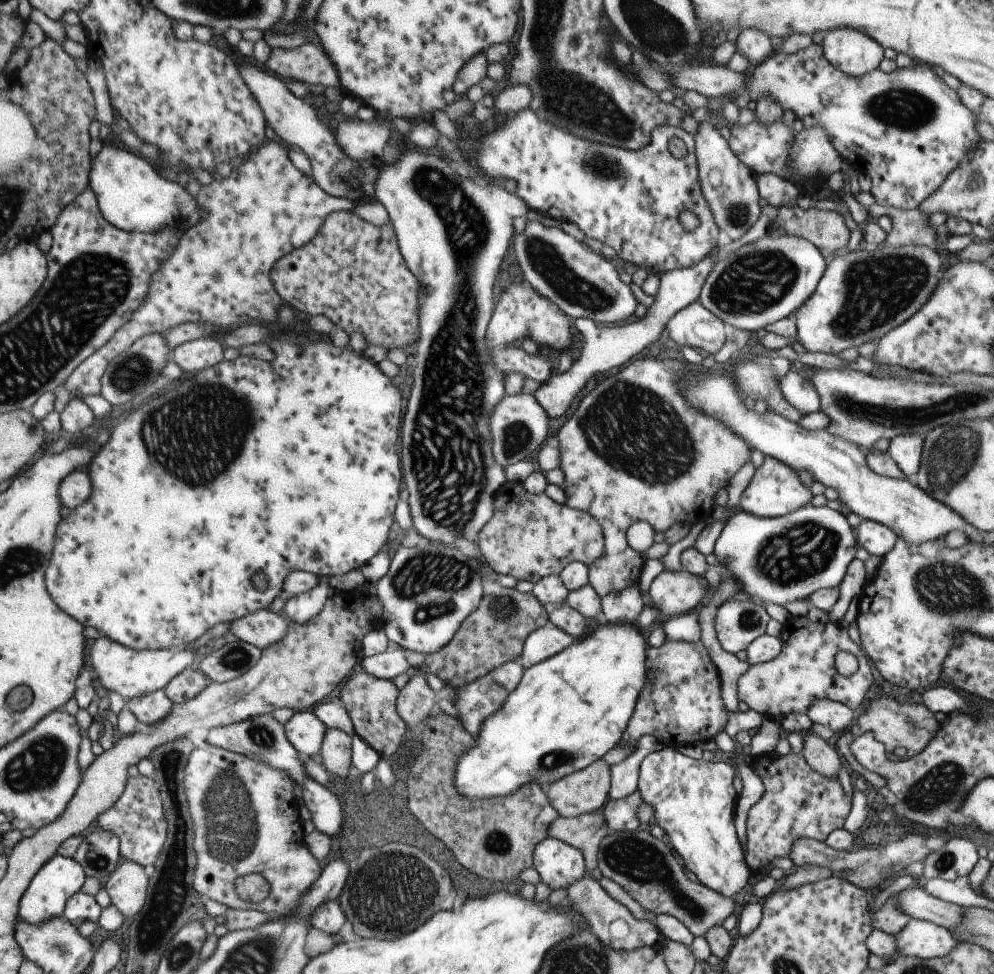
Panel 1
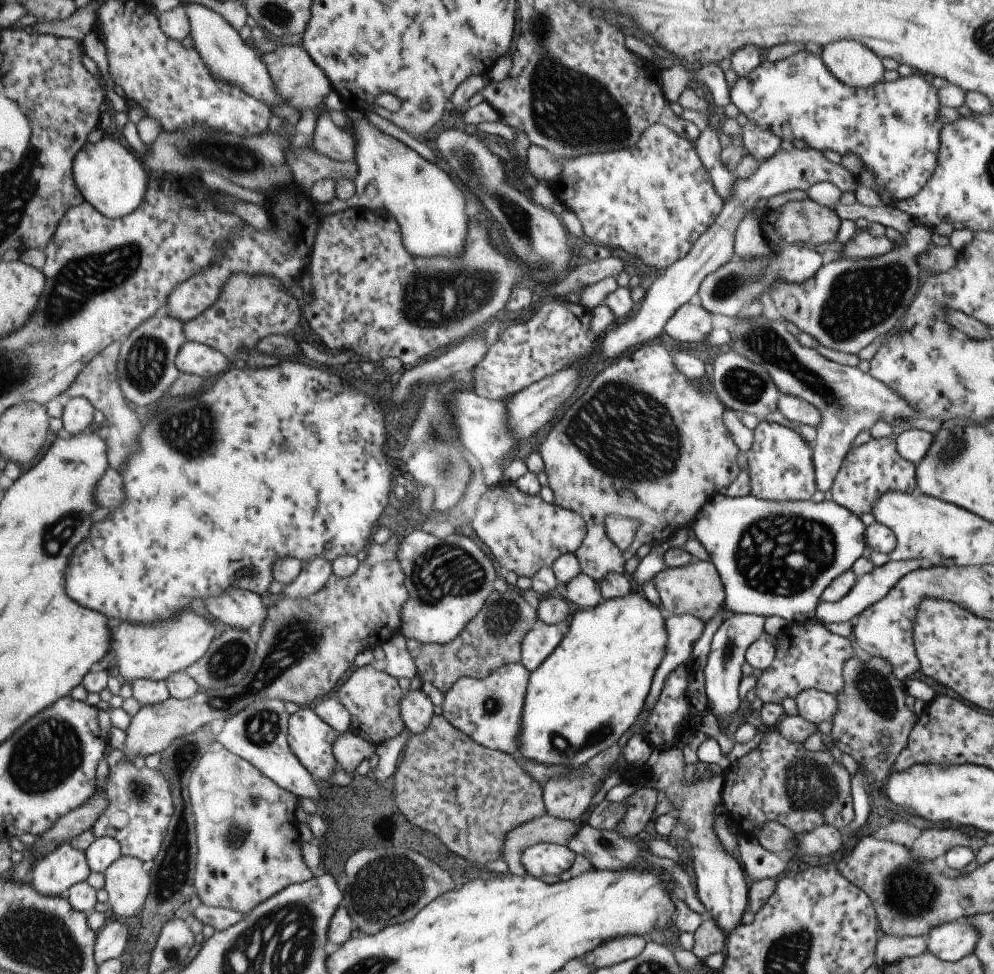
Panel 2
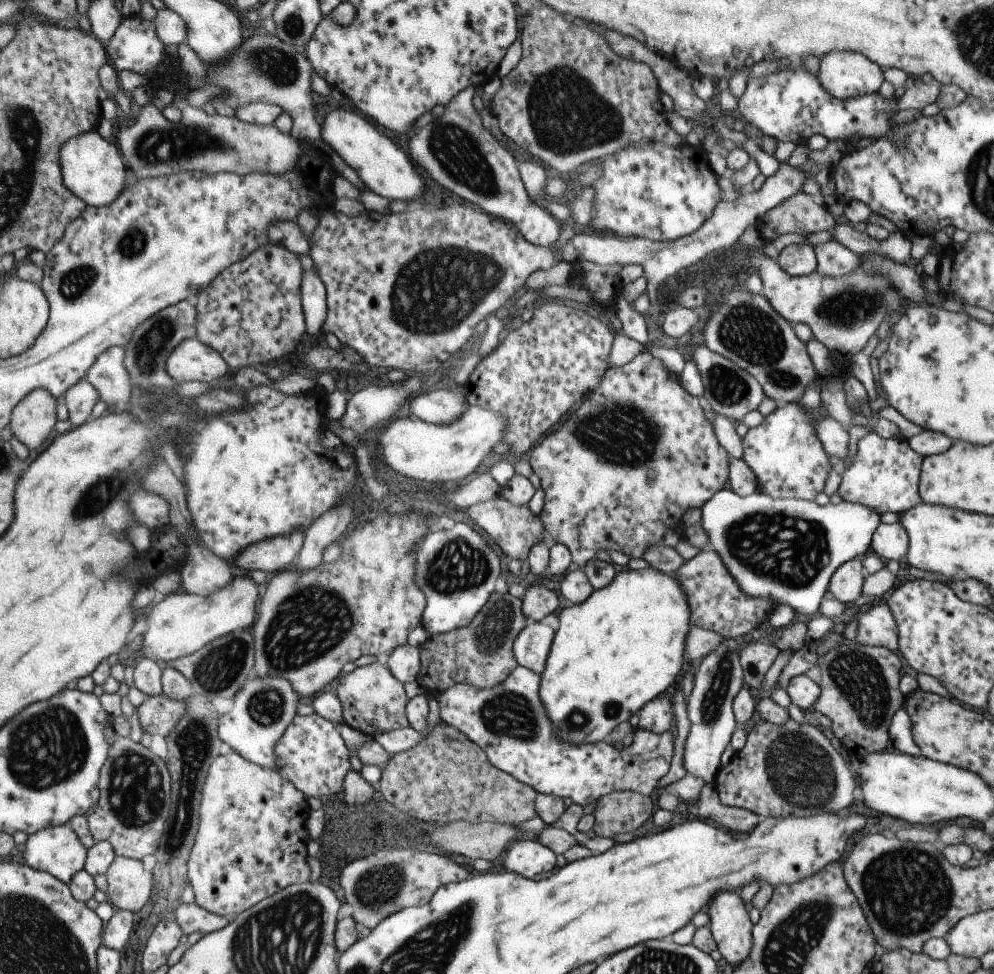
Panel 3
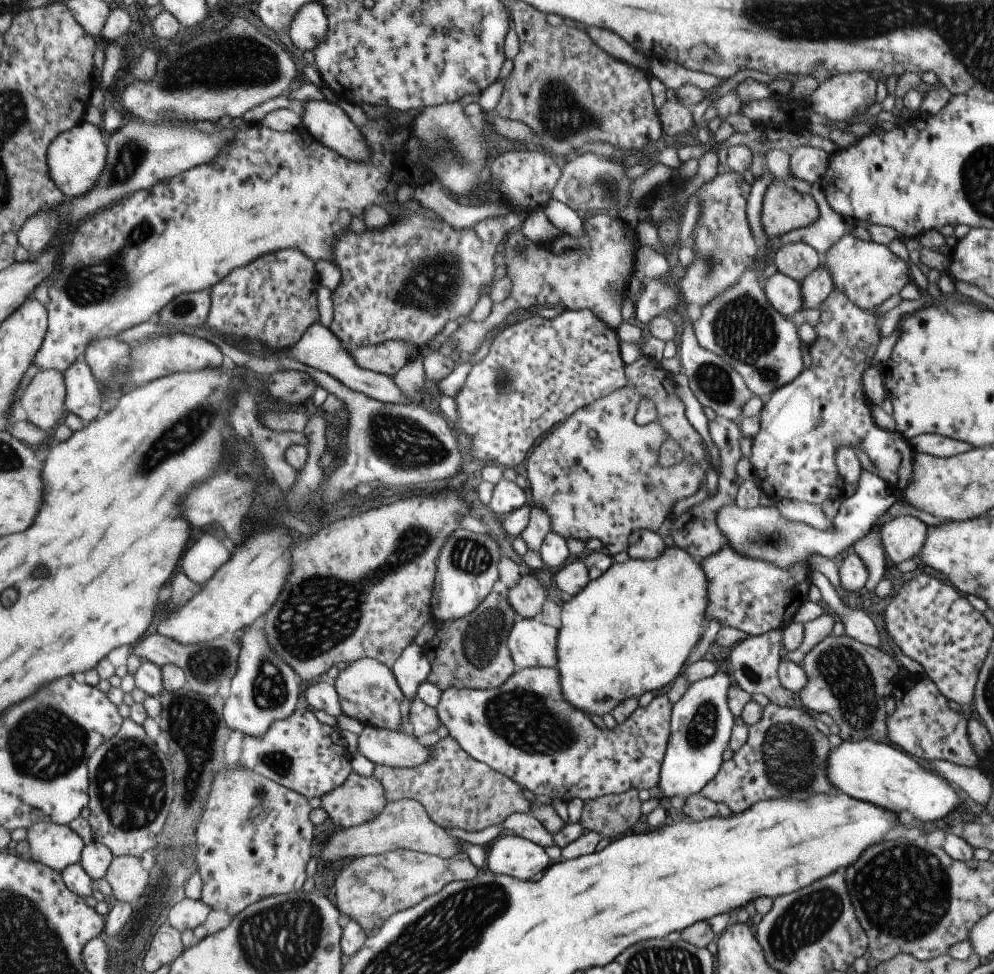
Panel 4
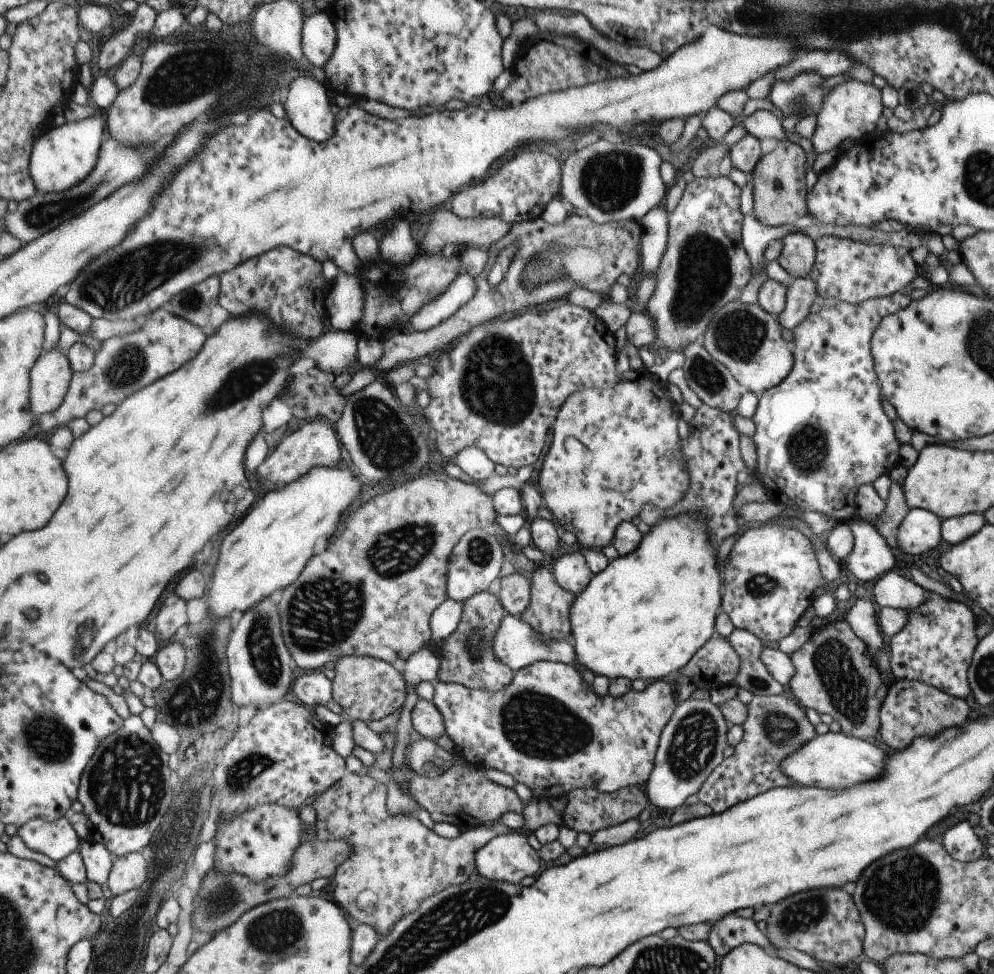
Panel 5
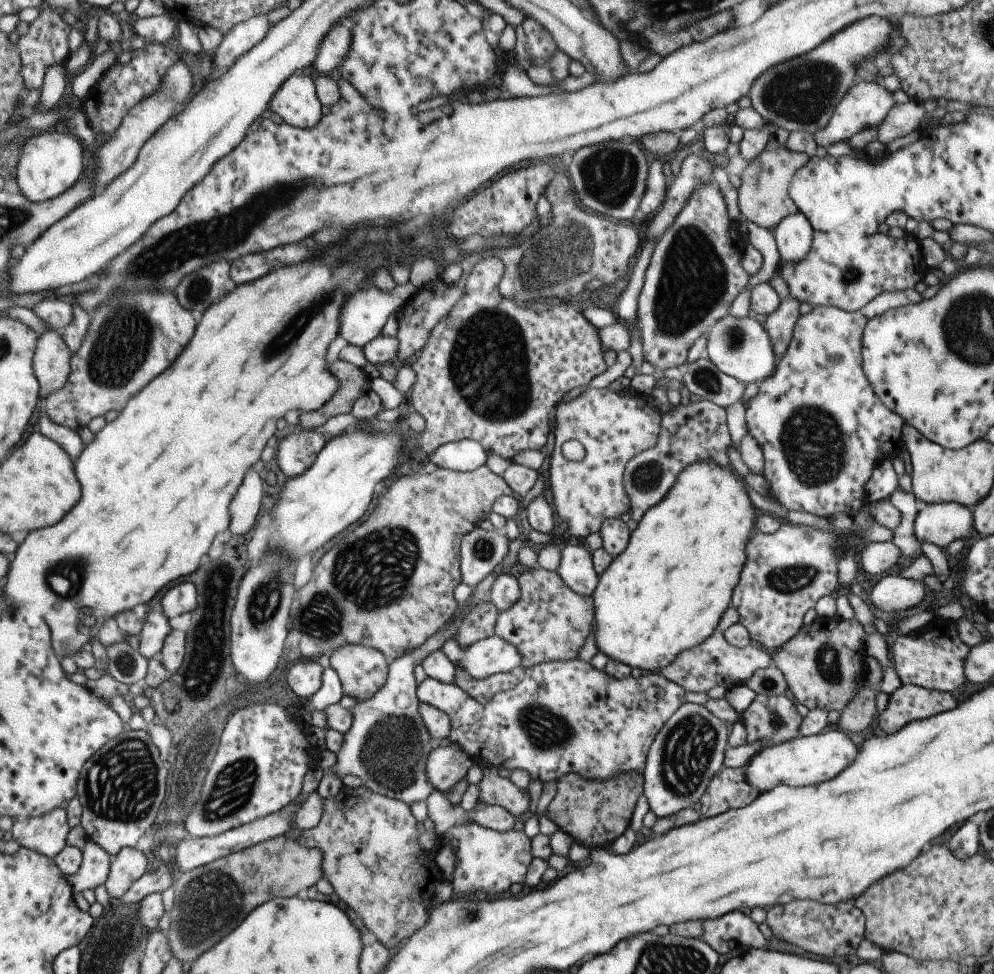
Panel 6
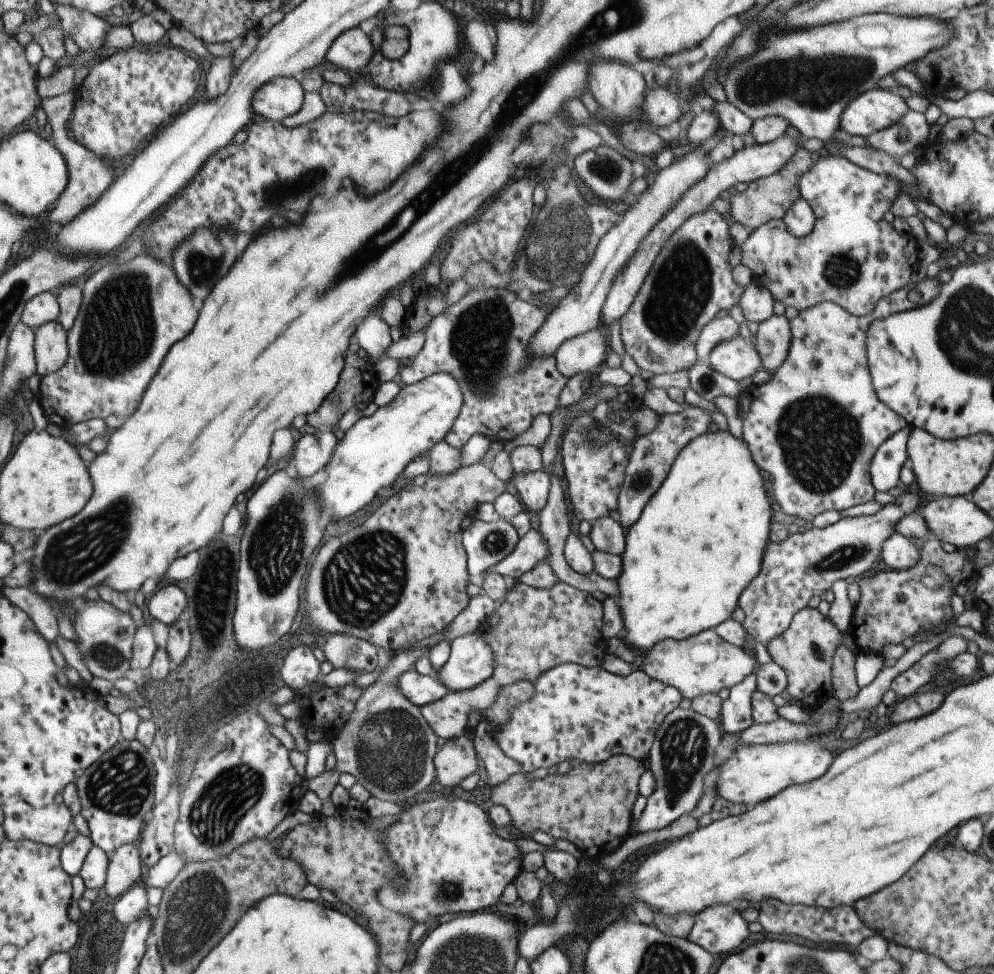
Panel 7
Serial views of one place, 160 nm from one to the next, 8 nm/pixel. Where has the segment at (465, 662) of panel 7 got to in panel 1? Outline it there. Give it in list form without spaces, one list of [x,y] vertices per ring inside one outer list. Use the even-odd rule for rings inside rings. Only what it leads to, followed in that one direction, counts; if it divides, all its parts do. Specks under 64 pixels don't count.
[[[547,622],[525,637],[522,651],[515,661],[524,669],[529,668],[563,650],[574,640],[572,636]]]

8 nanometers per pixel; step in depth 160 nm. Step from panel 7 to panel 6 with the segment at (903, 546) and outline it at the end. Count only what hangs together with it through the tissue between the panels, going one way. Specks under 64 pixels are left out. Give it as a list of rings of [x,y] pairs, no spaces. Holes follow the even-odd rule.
[[[871,542],[864,546],[859,552],[857,560],[861,569],[873,576],[886,574],[900,557],[900,551],[892,542]]]

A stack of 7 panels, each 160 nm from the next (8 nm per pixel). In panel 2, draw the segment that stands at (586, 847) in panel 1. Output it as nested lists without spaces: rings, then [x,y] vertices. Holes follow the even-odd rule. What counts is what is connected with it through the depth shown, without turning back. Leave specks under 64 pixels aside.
[[[543,813],[540,817],[531,819],[530,821],[515,825],[508,834],[505,833],[502,845],[500,846],[500,858],[505,862],[508,872],[515,876],[527,875],[520,863],[521,853],[528,846],[537,843],[553,843],[558,845],[565,845],[572,837],[572,834],[579,828],[580,822],[572,822],[565,819],[556,819]]]

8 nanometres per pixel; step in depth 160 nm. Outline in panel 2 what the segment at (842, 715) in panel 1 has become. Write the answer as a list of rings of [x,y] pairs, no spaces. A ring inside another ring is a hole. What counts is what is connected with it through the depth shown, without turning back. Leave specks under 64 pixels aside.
[[[805,689],[799,692],[794,701],[797,714],[814,725],[822,720],[830,721],[836,711],[835,697],[817,689]]]

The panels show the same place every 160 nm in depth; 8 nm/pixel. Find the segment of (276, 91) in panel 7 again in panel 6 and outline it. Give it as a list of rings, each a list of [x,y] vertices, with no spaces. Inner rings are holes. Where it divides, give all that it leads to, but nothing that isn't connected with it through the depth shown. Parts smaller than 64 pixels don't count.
[[[304,75],[289,76],[273,94],[268,105],[283,122],[301,130],[313,128],[323,116],[321,104],[315,95],[315,84]]]

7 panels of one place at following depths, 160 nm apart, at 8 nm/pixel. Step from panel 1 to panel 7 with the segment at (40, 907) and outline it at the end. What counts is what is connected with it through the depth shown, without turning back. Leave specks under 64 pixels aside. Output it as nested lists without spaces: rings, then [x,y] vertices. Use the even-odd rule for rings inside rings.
[[[15,798],[1,808],[6,838],[13,841],[25,839],[61,848],[73,824],[73,813],[65,803],[34,808],[29,802]]]

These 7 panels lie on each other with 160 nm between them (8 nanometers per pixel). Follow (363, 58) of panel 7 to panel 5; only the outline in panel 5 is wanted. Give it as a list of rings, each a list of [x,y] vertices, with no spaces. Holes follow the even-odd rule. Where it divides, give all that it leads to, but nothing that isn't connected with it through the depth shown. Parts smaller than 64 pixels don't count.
[[[319,13],[307,18],[300,29],[302,56],[310,65],[323,68],[331,58],[335,39],[334,24],[327,14]]]

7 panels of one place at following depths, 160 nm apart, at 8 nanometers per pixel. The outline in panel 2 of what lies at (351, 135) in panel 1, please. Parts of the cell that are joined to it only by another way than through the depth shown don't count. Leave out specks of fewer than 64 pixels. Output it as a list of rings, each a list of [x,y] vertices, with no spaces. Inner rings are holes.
[[[320,108],[312,132],[312,150],[333,161],[346,163],[354,160],[353,138],[349,132],[341,132],[329,120],[329,113]]]

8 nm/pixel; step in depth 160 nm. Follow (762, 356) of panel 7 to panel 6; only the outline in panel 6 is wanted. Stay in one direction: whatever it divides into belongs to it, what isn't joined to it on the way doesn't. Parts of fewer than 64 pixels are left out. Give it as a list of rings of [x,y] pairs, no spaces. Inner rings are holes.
[[[789,296],[781,301],[777,310],[769,314],[763,322],[763,326],[767,330],[767,336],[771,340],[773,356],[777,361],[784,354],[785,348],[787,348],[791,339],[793,326],[800,316],[798,306],[799,300]]]

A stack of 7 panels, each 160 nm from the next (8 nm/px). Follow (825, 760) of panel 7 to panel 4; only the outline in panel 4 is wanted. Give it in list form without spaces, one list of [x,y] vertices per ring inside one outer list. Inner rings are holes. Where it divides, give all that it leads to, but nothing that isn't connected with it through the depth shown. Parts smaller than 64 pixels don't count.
[[[871,739],[841,741],[827,753],[825,774],[835,790],[863,802],[879,804],[893,812],[907,810],[921,822],[943,818],[947,810],[953,810],[953,806],[957,804],[957,794],[951,786],[947,786],[943,778],[921,770],[921,766],[913,761],[911,755],[889,742]]]

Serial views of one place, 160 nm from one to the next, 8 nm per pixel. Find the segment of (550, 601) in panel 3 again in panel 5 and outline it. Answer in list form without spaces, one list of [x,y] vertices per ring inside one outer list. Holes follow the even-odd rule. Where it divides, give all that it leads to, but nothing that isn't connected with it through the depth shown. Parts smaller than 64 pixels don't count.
[[[518,573],[500,578],[498,601],[505,612],[514,617],[526,607],[530,597],[530,582]]]

